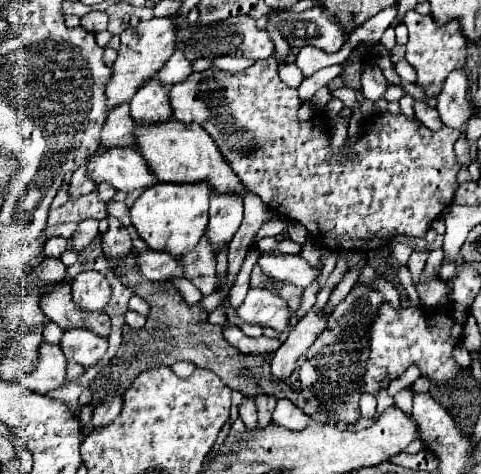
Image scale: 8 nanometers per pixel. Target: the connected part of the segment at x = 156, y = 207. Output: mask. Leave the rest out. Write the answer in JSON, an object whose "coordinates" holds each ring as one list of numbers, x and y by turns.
{"coordinates":[[157,182,145,188,143,194,131,206,129,210,131,224,135,226,135,230,151,250,159,250,159,252,165,250,171,256,181,258,183,254,193,250,199,238,205,234,209,194,211,188,205,182,191,182,191,184]]}

